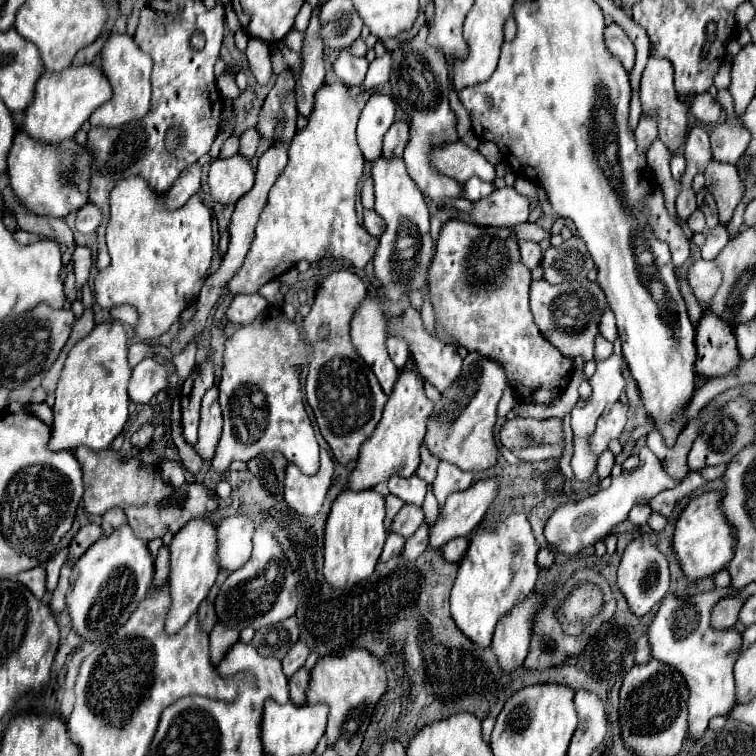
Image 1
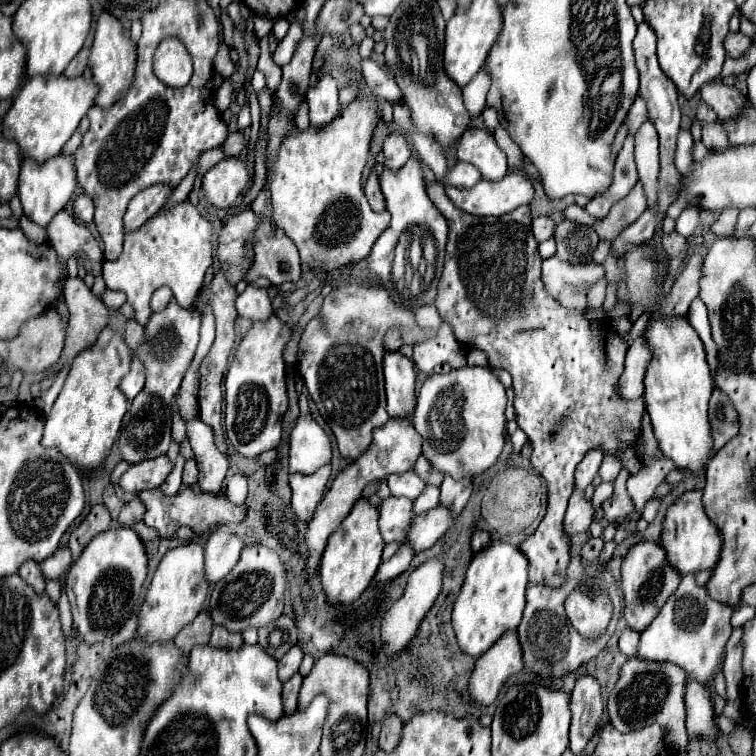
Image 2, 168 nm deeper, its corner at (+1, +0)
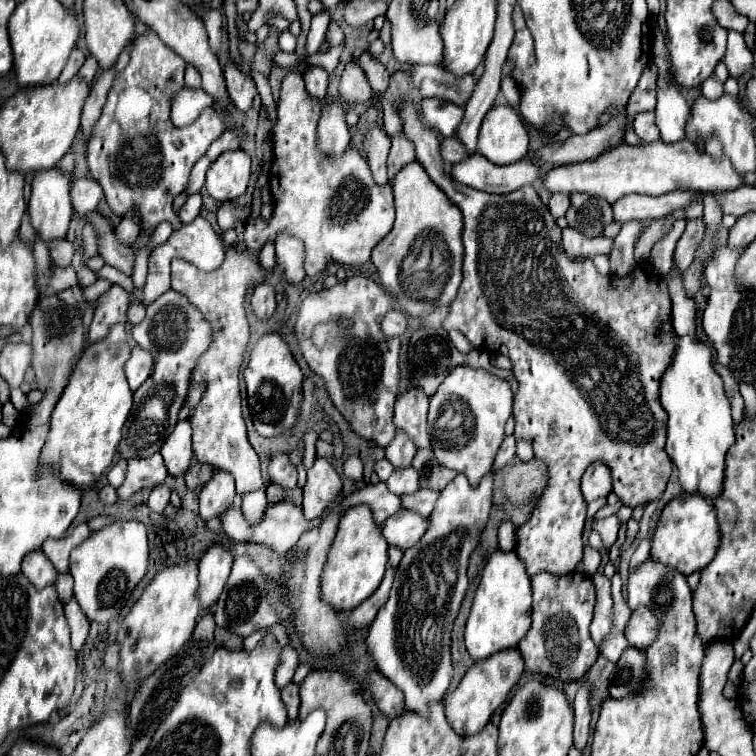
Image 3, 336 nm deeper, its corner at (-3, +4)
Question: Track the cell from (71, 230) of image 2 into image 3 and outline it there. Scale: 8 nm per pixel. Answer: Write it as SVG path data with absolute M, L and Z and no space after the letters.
M93 211L87 217L89 217L89 223L93 223L93 227L99 231L99 251L101 251L101 257L105 259L105 263L121 269L127 275L133 275L133 265L135 265L133 249L127 245L121 245L115 239L113 229L109 227L109 223L105 221L103 215Z

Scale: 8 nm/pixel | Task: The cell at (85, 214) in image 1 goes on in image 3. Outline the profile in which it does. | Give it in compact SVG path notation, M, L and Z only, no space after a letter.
M83 177L83 179L73 179L71 181L71 199L75 211L85 217L87 213L95 211L99 201L103 199L103 189L95 179Z

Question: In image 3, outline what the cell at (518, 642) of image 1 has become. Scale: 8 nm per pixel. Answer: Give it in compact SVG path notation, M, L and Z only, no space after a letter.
M517 649L499 651L483 661L473 663L467 669L465 677L461 679L459 687L445 697L445 715L451 727L463 737L479 733L479 729L483 729L483 725L489 723L495 709L499 709L505 703L509 691L519 681L521 673L523 673L523 657L521 653L517 653Z

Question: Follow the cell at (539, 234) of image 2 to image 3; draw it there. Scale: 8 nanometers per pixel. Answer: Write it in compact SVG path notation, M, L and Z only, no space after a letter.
M553 193L549 199L549 211L555 219L563 217L569 209L569 193Z

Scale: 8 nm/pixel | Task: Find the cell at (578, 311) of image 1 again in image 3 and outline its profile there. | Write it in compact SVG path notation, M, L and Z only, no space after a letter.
M565 227L563 229L563 247L567 251L569 257L573 259L593 259L599 253L609 253L613 247L613 239L605 237L605 235L597 235L597 237L587 237L585 233L573 229L573 227Z

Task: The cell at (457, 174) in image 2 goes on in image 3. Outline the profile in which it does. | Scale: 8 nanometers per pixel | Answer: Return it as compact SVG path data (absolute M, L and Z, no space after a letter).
M453 135L453 137L445 137L441 141L441 157L443 161L449 161L449 163L459 163L463 161L465 157L469 157L465 145Z

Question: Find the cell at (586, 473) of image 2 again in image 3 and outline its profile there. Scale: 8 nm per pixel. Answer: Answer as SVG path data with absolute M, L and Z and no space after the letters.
M593 463L581 481L581 491L587 503L611 493L611 471L605 463Z

